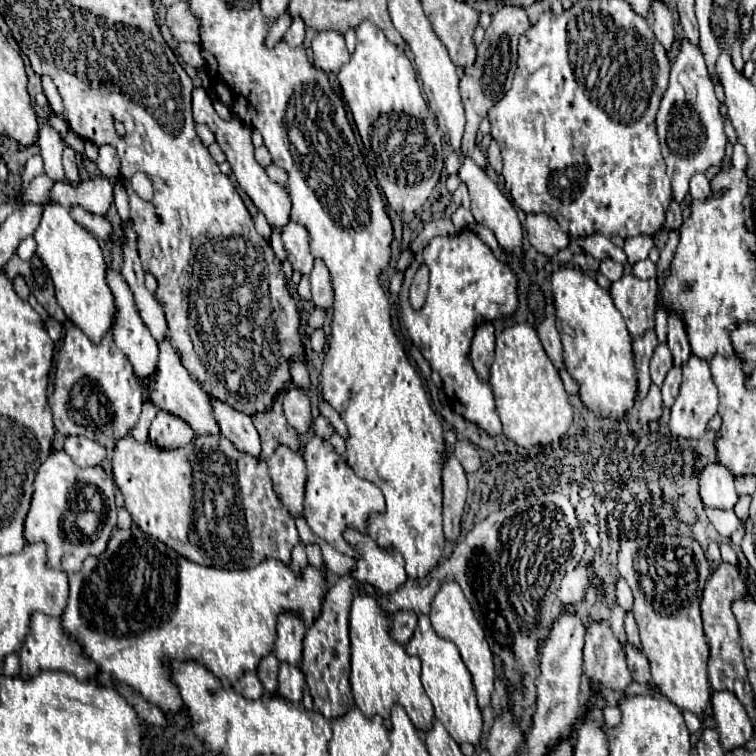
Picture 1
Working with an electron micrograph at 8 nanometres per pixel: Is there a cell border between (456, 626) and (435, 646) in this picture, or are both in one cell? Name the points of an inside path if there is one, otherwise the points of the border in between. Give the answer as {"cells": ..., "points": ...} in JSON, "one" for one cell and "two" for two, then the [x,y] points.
{"cells":"two","points":[[429,615],[432,628],[434,628],[436,634],[440,638],[451,640],[460,651],[460,656],[472,675],[478,708],[481,711]]}

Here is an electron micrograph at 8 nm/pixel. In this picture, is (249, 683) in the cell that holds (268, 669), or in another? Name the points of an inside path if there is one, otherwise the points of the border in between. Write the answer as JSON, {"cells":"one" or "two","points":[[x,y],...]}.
{"cells":"two","points":[[257,671],[257,675],[260,677],[260,682],[263,684],[263,687],[265,688],[265,693]]}

